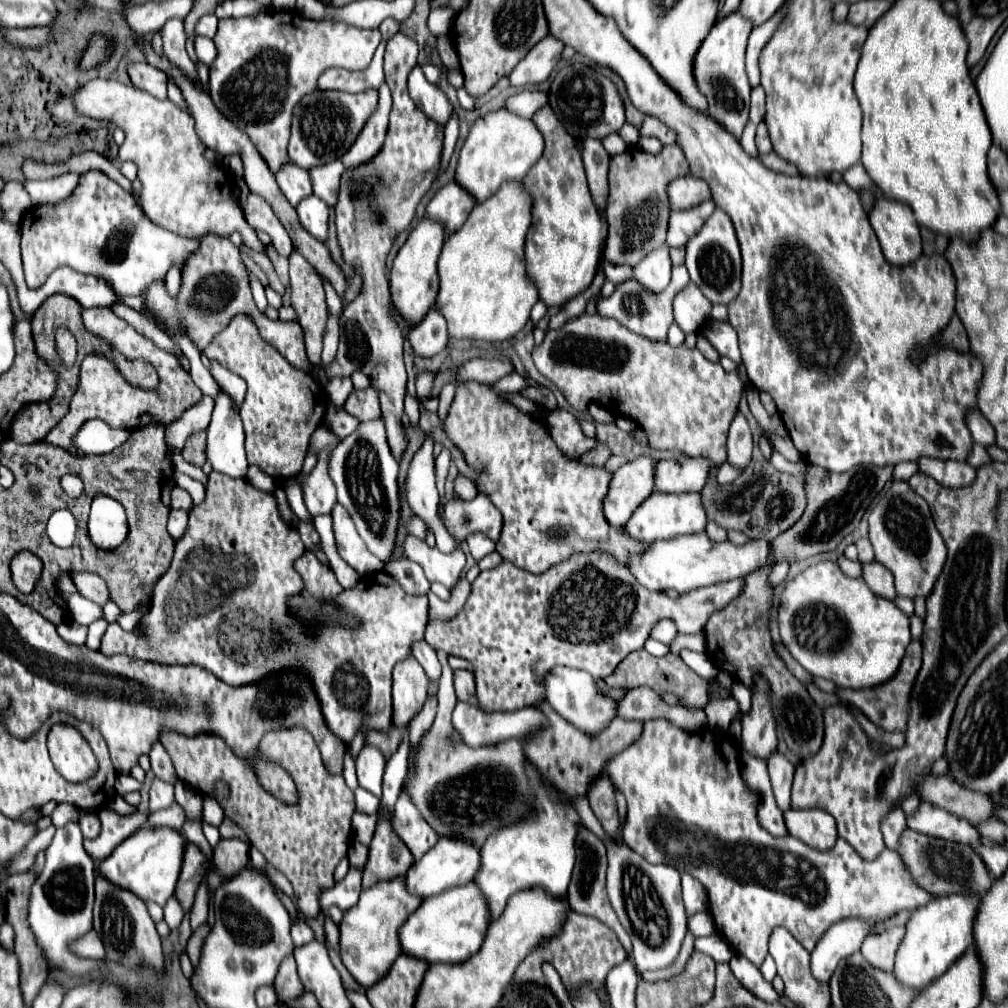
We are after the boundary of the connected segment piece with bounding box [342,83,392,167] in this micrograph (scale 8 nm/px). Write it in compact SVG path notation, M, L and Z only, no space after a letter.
M386 83L380 85L380 101L376 111L370 115L370 119L364 123L358 139L354 145L342 155L342 163L346 167L356 167L356 163L364 163L364 159L370 159L380 151L384 143L384 135L388 129L388 115L392 109L392 95Z

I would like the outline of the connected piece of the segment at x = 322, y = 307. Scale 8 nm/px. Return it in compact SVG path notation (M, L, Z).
M292 261L290 287L291 305L304 331L307 357L312 365L321 365L322 337L328 321L322 281L310 263Z

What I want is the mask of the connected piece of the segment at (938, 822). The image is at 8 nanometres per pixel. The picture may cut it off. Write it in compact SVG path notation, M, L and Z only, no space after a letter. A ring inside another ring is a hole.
M922 801L920 809L912 817L908 817L908 827L932 837L948 839L948 841L958 841L968 845L982 843L982 835L974 825L926 801Z

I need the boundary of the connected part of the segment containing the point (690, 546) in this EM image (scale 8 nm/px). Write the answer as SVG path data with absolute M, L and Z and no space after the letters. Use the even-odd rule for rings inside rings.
M700 531L690 535L678 535L668 541L654 541L642 553L630 553L628 571L636 577L638 583L642 583L650 591L676 589L678 593L688 593L696 587L706 587L712 583L748 575L766 563L768 553L770 553L770 545L764 539L760 541L752 539L746 545L736 547L728 541L714 543L706 537L704 531Z

